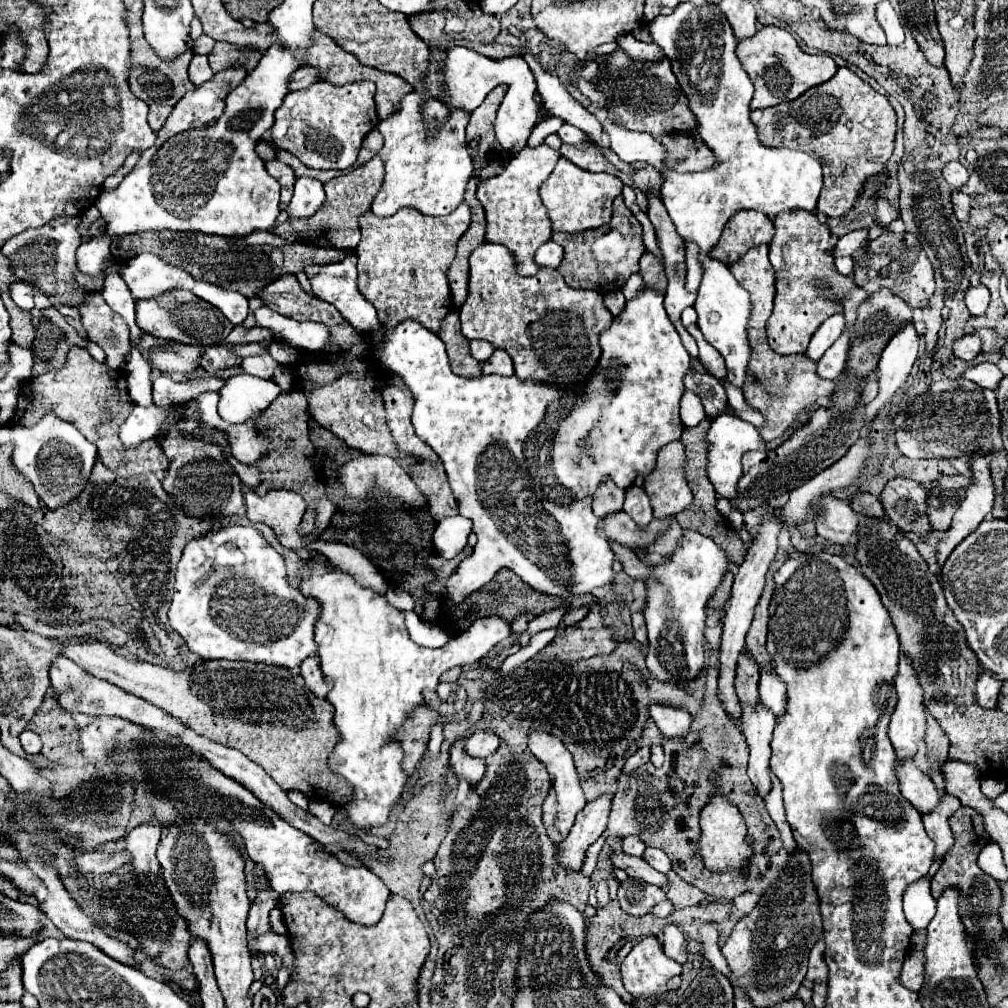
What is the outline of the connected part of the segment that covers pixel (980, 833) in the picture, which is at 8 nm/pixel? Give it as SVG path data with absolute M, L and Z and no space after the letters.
M960 807L950 819L948 819L952 833L954 833L954 847L946 853L938 873L932 877L932 897L940 899L940 895L948 889L954 887L960 891L958 897L958 913L962 917L964 929L966 929L966 939L968 939L968 949L972 957L980 959L992 951L992 947L1000 947L1006 941L1006 929L1000 921L1000 905L1002 905L1002 889L998 881L990 875L986 875L976 859L978 853L990 843L988 833L984 831L984 817L978 809L972 807Z

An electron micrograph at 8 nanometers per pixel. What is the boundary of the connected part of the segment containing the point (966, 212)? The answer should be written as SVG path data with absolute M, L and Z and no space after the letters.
M954 191L952 193L952 205L954 205L954 211L956 211L958 221L968 221L970 219L972 199L968 195L964 195L962 191Z

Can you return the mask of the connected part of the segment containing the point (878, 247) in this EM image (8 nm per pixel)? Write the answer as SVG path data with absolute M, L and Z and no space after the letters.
M882 231L880 237L868 241L868 245L864 247L868 249L868 253L888 253L892 257L888 269L860 269L860 265L854 267L854 281L866 289L866 291L880 291L882 287L890 289L894 295L902 297L904 301L908 301L910 307L924 307L928 305L928 299L934 293L934 271L932 271L932 263L926 257L926 251L920 243L920 239L914 233L894 233L894 231Z

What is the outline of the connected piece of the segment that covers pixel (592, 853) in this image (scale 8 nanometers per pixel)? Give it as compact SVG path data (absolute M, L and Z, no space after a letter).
M600 837L598 841L594 841L594 843L588 847L586 857L584 857L584 865L582 865L582 869L580 869L580 873L584 873L586 877L592 875L592 871L594 871L594 867L596 867L598 853L600 853L600 849L604 847L604 843L606 843L606 837Z

